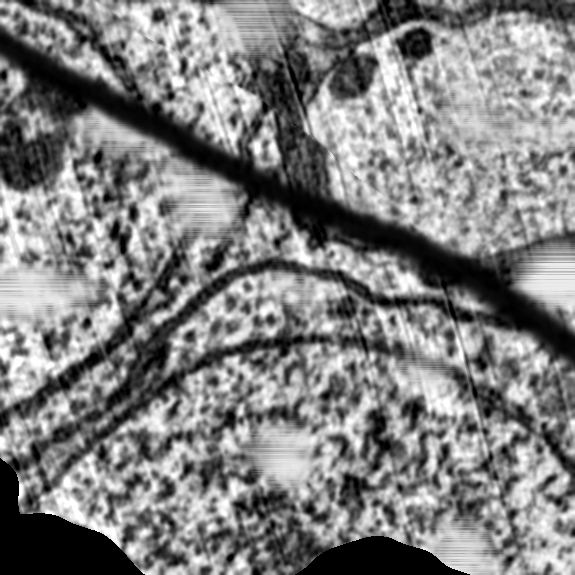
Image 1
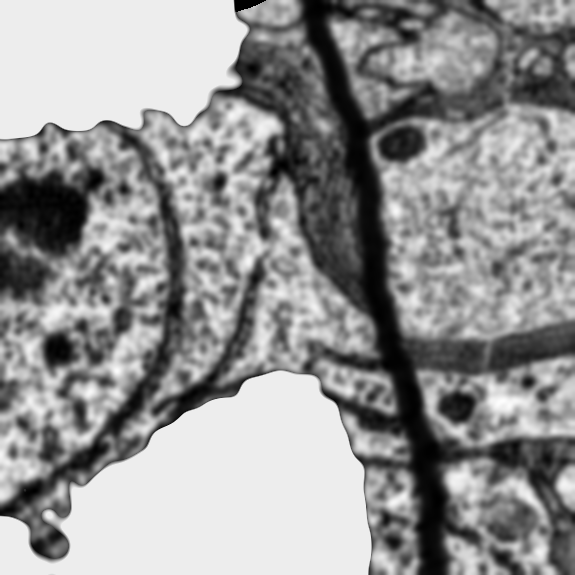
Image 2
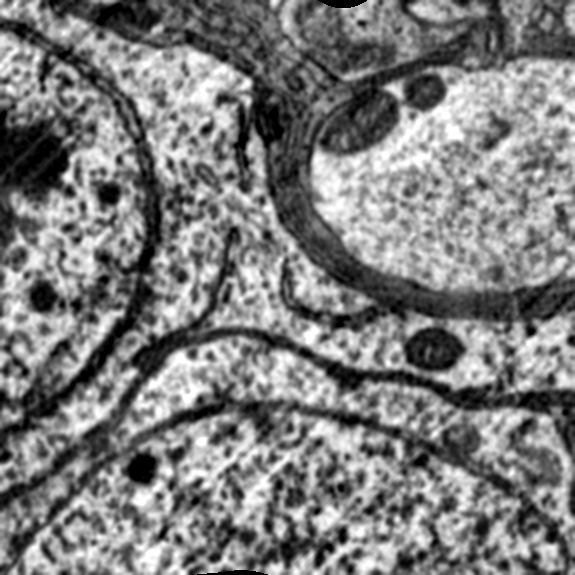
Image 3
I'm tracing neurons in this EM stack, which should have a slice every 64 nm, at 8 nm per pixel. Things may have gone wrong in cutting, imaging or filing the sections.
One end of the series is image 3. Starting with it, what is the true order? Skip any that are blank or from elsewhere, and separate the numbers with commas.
3, 2, 1

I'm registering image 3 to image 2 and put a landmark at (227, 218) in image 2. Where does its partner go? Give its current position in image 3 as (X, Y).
(212, 168)

